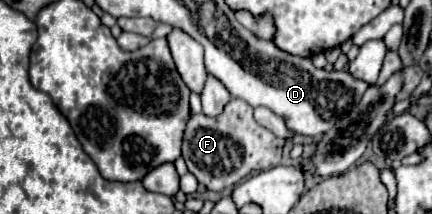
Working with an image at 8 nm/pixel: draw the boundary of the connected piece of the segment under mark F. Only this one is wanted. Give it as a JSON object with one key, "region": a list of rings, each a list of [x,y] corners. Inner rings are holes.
{"region":[[[232,98],[216,118],[208,118],[206,114],[190,116],[182,138],[182,158],[202,186],[220,192],[238,184],[252,170],[262,172],[280,166],[284,142],[284,138],[278,138],[254,120],[252,108],[244,100]]]}

